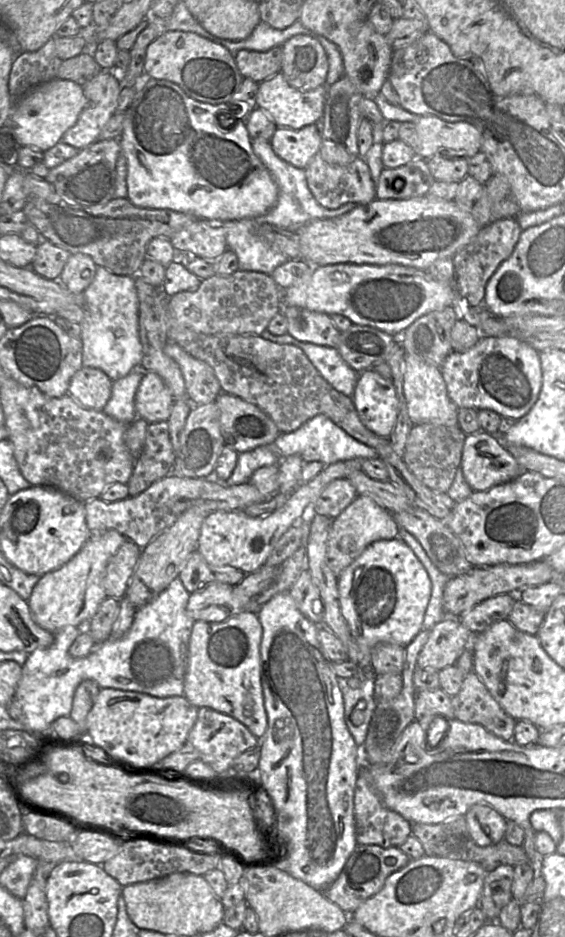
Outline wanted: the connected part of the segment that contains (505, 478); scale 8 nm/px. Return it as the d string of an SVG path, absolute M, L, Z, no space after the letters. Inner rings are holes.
M484 430L466 436L461 467L464 478L473 491L486 491L509 482L523 471L513 455L503 446L503 439Z

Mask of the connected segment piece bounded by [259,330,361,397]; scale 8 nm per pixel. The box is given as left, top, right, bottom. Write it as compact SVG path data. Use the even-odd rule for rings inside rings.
M265 330L259 336L273 343L291 344L300 348L333 388L348 397L352 397L354 394L361 373L352 369L336 348L302 342L287 333L278 336Z

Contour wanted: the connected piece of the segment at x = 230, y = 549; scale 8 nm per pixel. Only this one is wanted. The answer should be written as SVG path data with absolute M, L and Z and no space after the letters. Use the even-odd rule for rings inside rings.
M364 458L331 463L313 479L300 484L288 497L283 507L264 517L250 517L242 510L214 511L204 519L196 550L206 562L216 568L233 567L246 575L264 566L281 536L311 511L323 489L333 480L347 478L362 469Z

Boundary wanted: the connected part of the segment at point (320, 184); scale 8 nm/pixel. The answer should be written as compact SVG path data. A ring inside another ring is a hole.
M319 151L304 170L311 193L325 208L336 209L348 202L365 205L376 199L376 184L365 157L359 156L352 163L339 166L327 163Z

